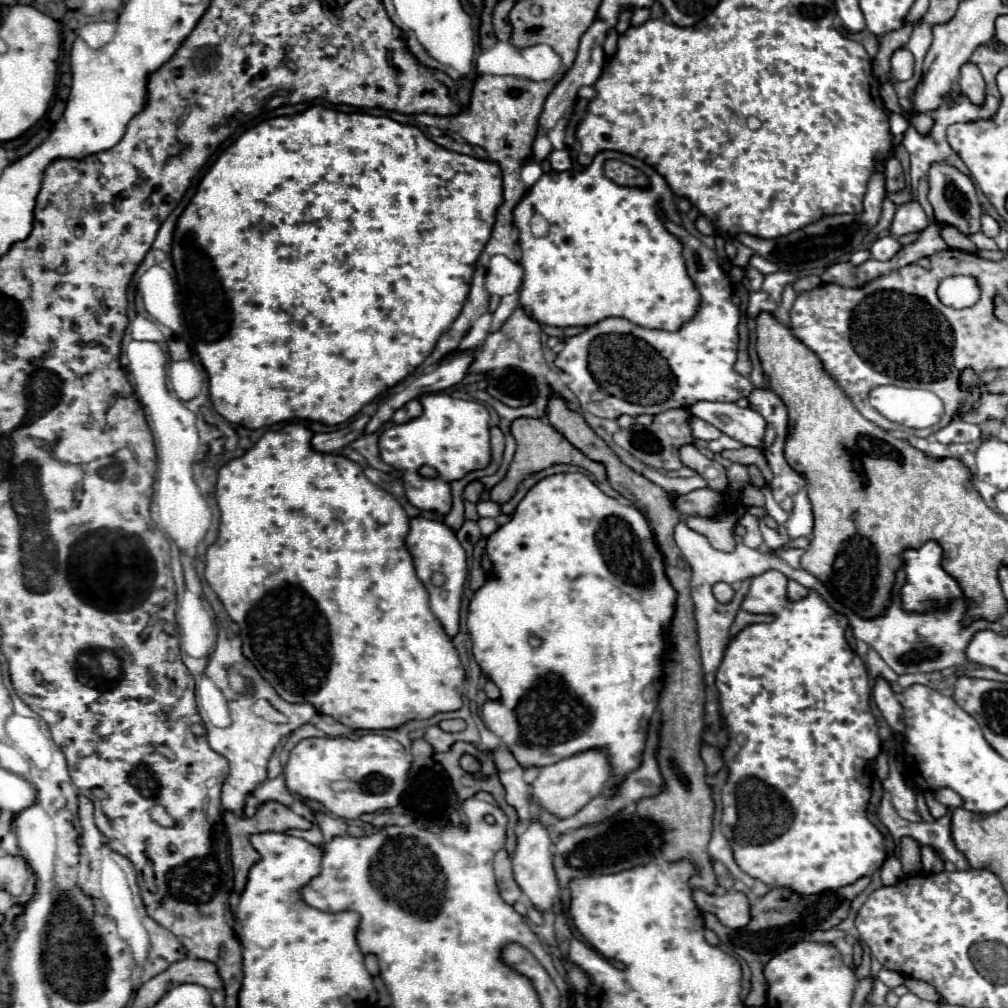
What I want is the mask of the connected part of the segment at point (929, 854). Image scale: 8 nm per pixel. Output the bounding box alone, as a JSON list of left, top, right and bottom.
[920,847,944,873]

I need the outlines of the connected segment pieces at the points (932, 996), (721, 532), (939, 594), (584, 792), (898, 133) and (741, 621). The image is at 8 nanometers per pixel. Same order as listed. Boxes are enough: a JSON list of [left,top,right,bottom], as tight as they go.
[[904,977,938,1001],[684,513,738,551],[902,541,962,613],[530,749,610,819],[890,113,910,147],[730,610,773,638]]

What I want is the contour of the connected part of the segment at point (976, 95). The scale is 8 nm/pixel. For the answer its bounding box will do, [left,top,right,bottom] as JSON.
[958,63,986,105]

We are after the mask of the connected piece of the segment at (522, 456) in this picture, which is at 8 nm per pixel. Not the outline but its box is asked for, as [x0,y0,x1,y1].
[490,417,606,505]

